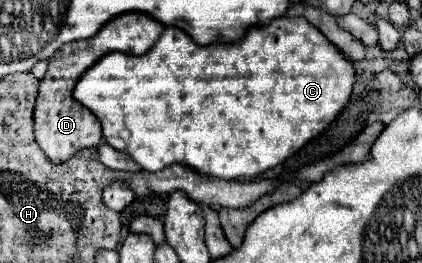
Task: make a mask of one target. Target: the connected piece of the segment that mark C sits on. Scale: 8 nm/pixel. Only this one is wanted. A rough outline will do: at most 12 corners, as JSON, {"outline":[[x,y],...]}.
{"outline":[[302,16],[164,28],[72,96],[148,172],[250,180],[350,100]]}

